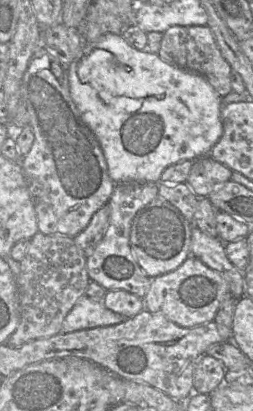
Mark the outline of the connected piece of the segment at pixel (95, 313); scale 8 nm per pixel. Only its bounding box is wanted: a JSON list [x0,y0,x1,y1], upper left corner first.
[62,294,127,332]

